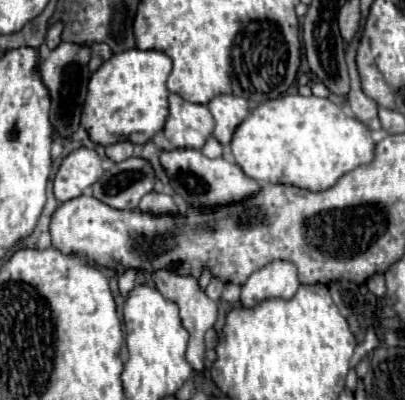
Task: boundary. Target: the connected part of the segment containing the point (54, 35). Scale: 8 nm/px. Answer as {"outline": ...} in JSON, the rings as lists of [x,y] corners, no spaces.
{"outline":[[[61,22],[53,24],[53,26],[47,30],[45,44],[49,46],[49,50],[53,50],[53,48],[57,48],[57,46],[59,46],[59,42],[61,42],[61,30],[63,30],[63,24],[61,24]]]}

